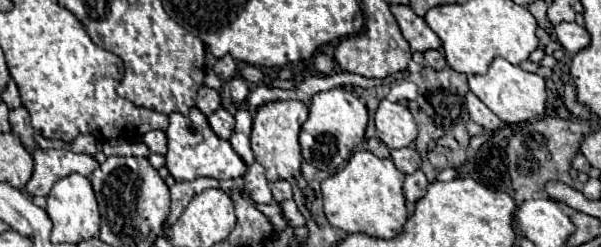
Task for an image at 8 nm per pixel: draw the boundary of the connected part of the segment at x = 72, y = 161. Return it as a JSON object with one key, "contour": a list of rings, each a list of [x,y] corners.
{"contour":[[[51,149],[51,151],[35,151],[33,155],[33,175],[25,185],[25,193],[29,197],[43,195],[47,197],[53,183],[67,177],[69,173],[91,175],[91,171],[99,165],[91,155],[77,155],[67,149]]]}

